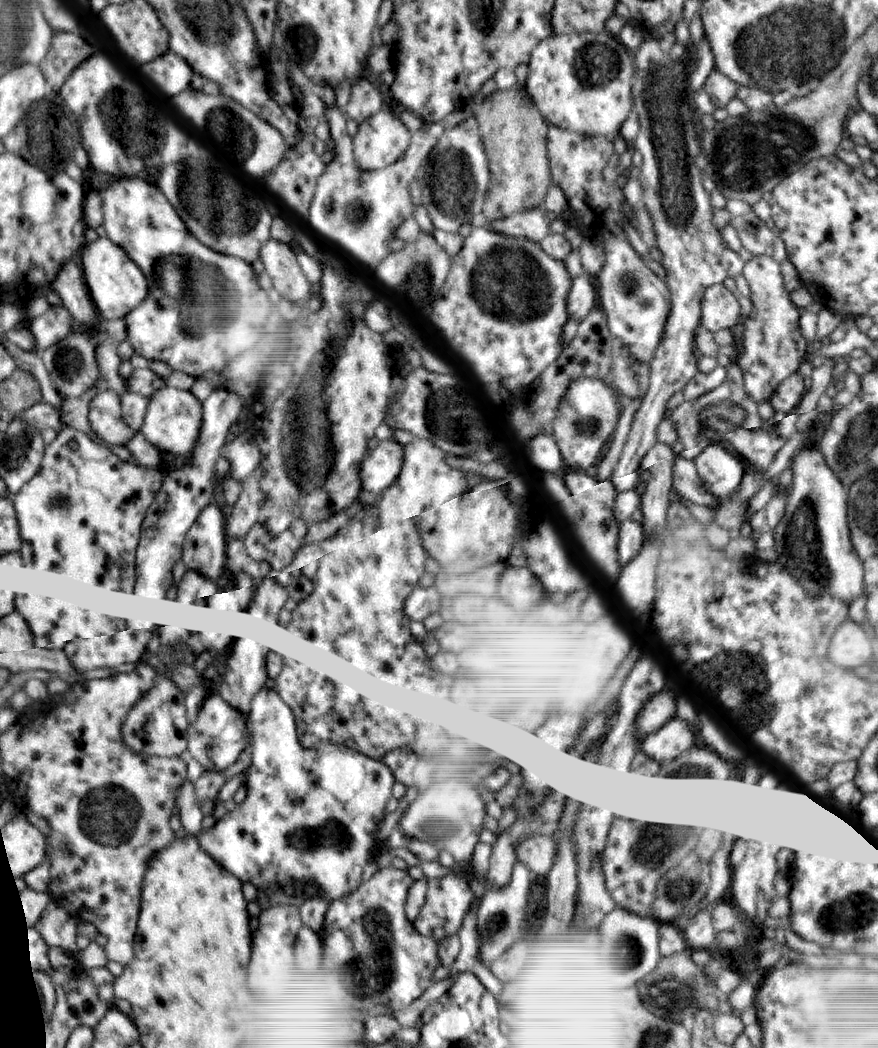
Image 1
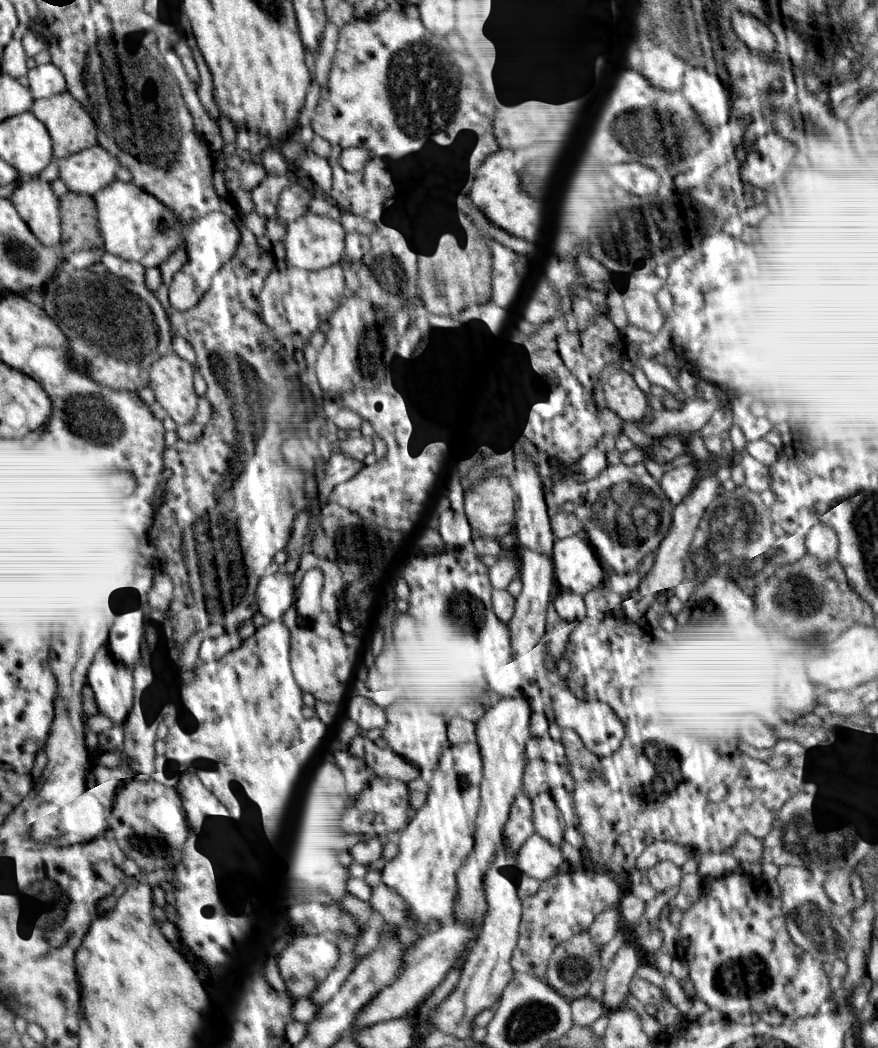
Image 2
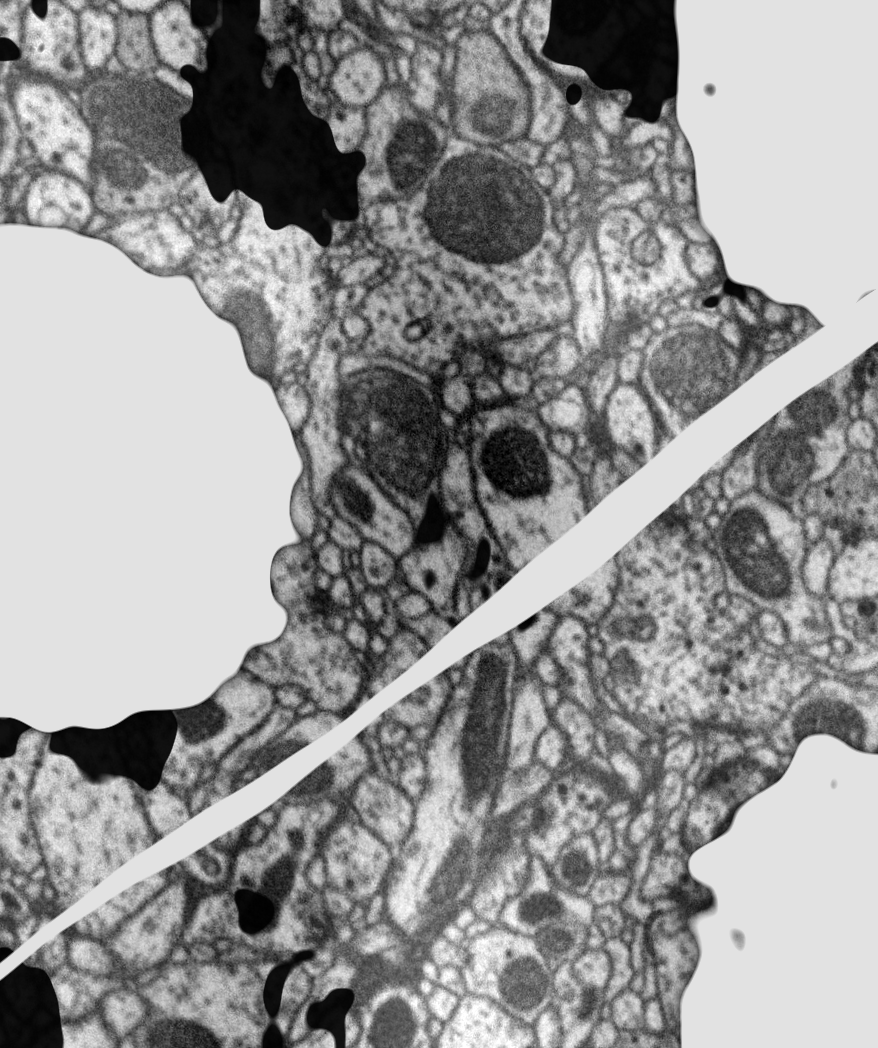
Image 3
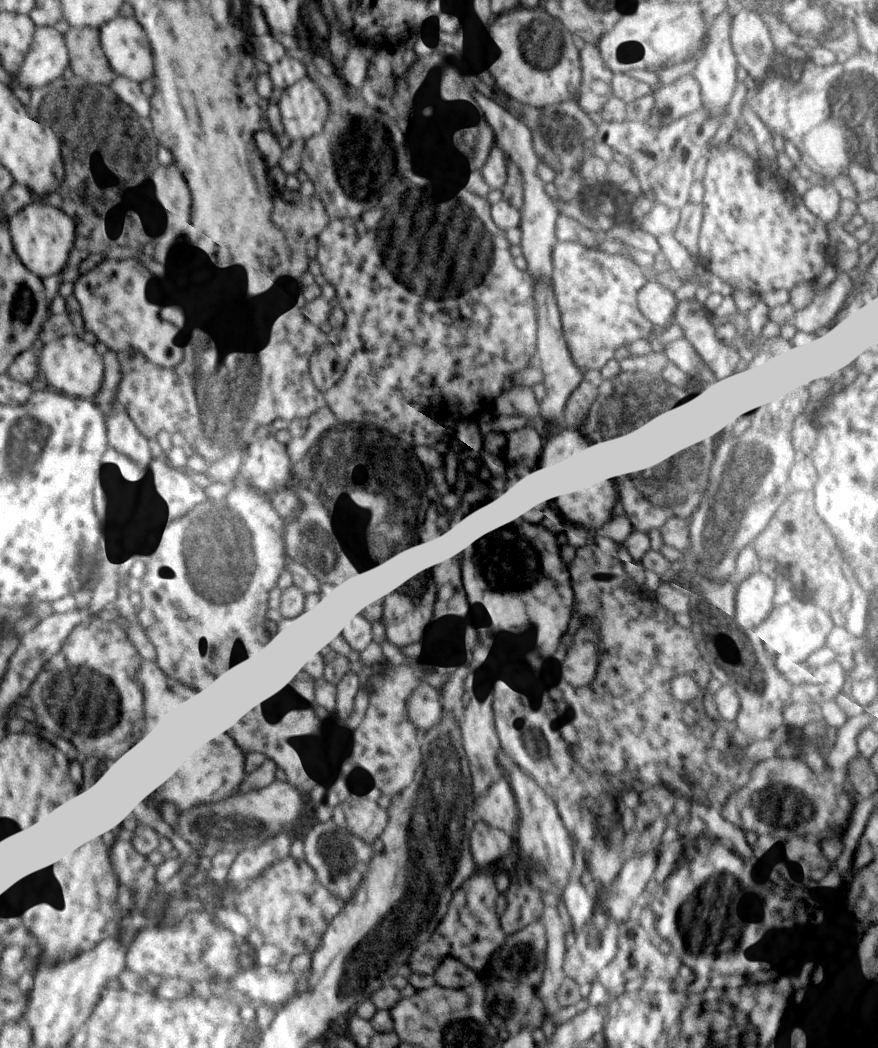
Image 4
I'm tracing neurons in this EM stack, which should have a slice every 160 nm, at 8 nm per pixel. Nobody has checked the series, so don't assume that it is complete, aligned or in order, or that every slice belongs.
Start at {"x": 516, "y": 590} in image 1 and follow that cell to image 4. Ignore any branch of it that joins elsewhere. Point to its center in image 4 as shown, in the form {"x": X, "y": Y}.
{"x": 313, "y": 540}

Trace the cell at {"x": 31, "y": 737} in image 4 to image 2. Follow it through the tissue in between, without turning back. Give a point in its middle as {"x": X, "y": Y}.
{"x": 145, "y": 1024}

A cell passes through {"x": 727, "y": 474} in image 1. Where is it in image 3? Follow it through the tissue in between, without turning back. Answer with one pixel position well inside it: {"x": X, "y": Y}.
{"x": 630, "y": 423}

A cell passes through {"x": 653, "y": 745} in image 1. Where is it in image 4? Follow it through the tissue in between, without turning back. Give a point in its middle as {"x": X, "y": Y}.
{"x": 499, "y": 807}

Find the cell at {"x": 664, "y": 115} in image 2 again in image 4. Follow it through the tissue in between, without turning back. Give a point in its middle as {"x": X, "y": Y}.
{"x": 654, "y": 34}

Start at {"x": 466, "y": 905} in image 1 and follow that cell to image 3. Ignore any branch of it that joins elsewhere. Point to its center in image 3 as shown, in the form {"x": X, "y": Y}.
{"x": 358, "y": 860}

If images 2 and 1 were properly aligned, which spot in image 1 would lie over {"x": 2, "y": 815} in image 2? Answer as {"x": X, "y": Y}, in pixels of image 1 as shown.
{"x": 104, "y": 717}

